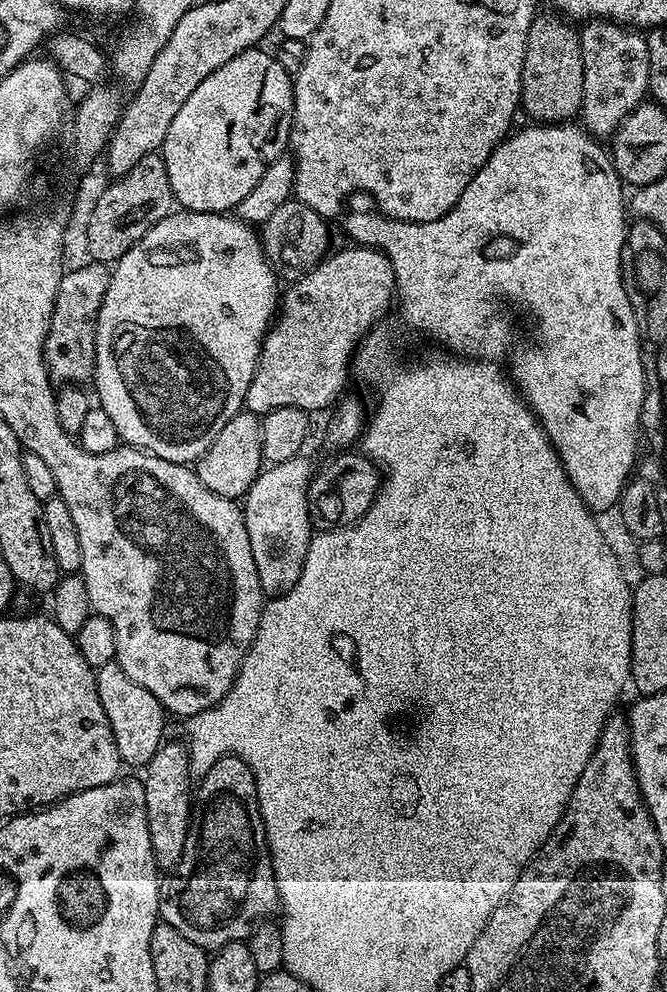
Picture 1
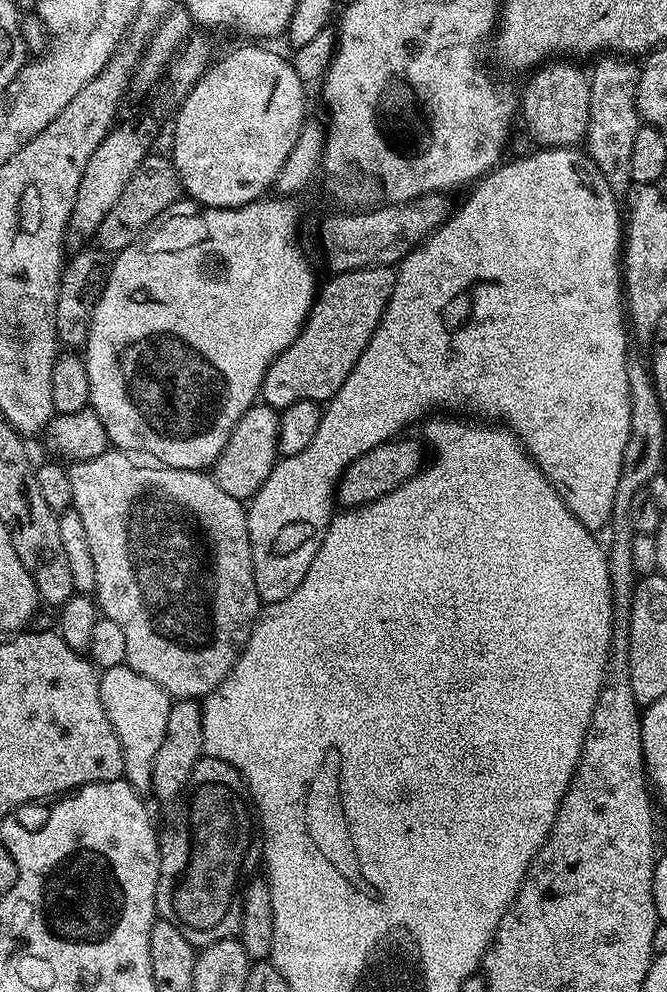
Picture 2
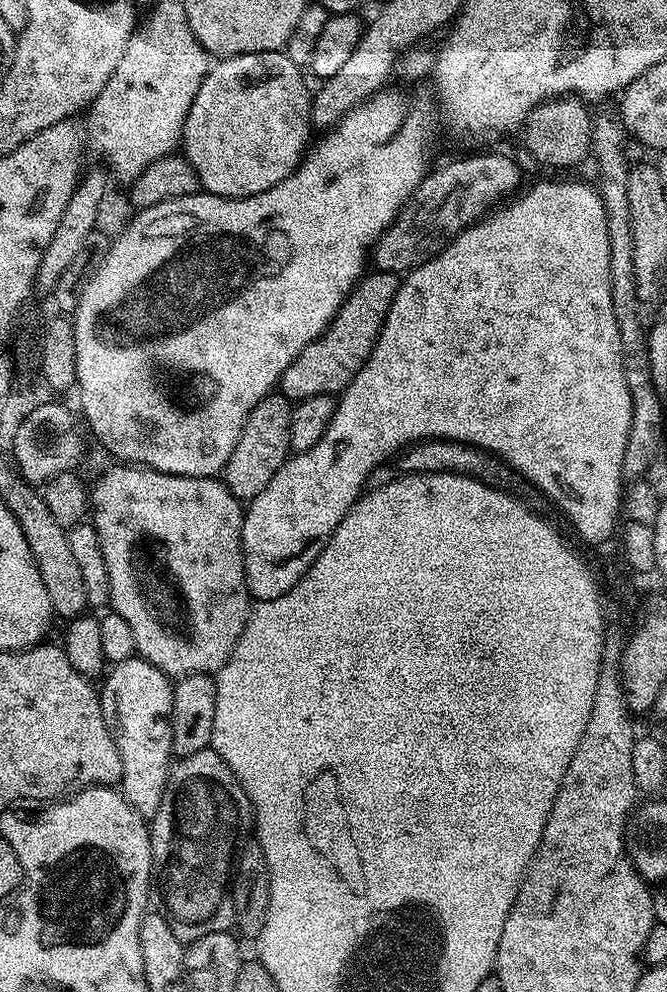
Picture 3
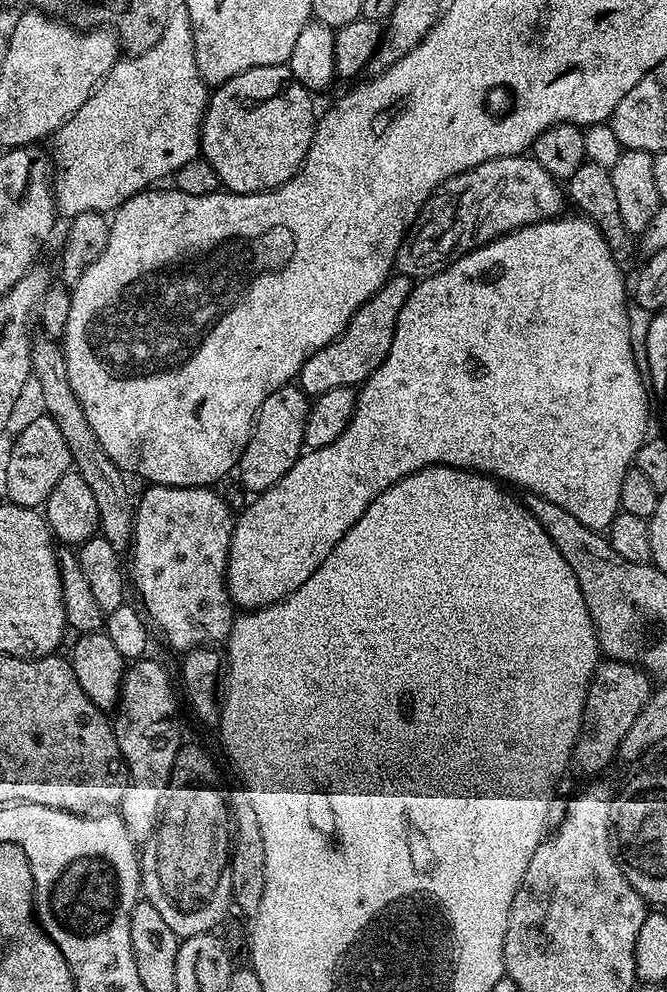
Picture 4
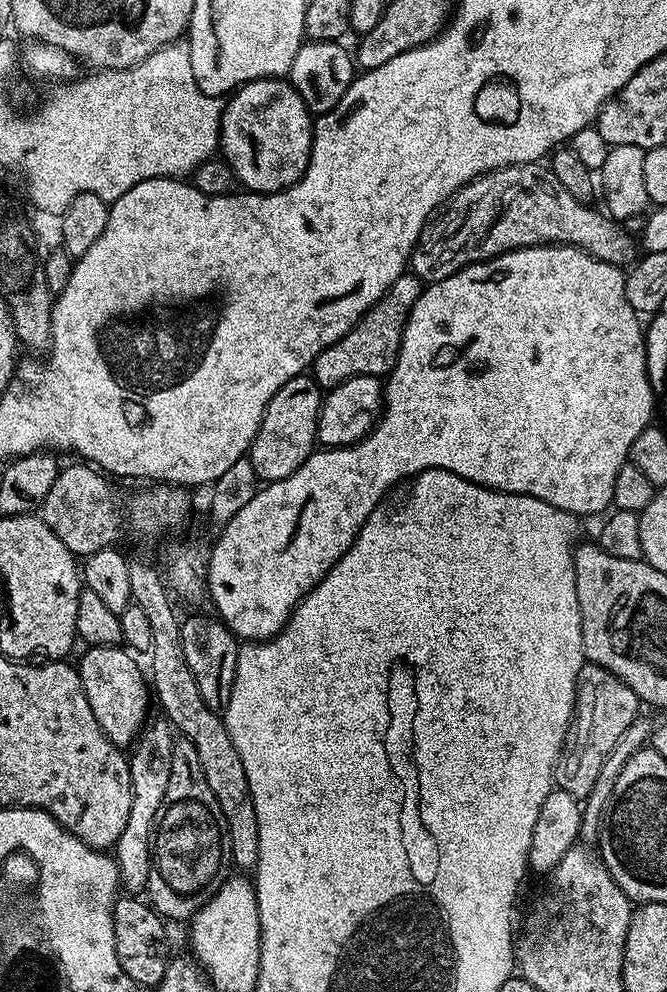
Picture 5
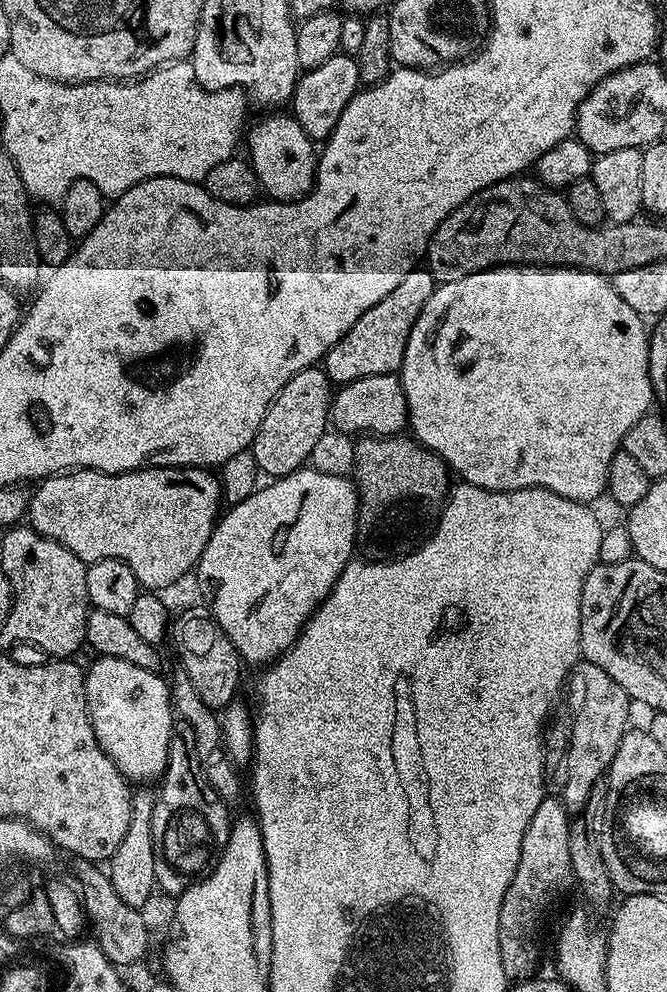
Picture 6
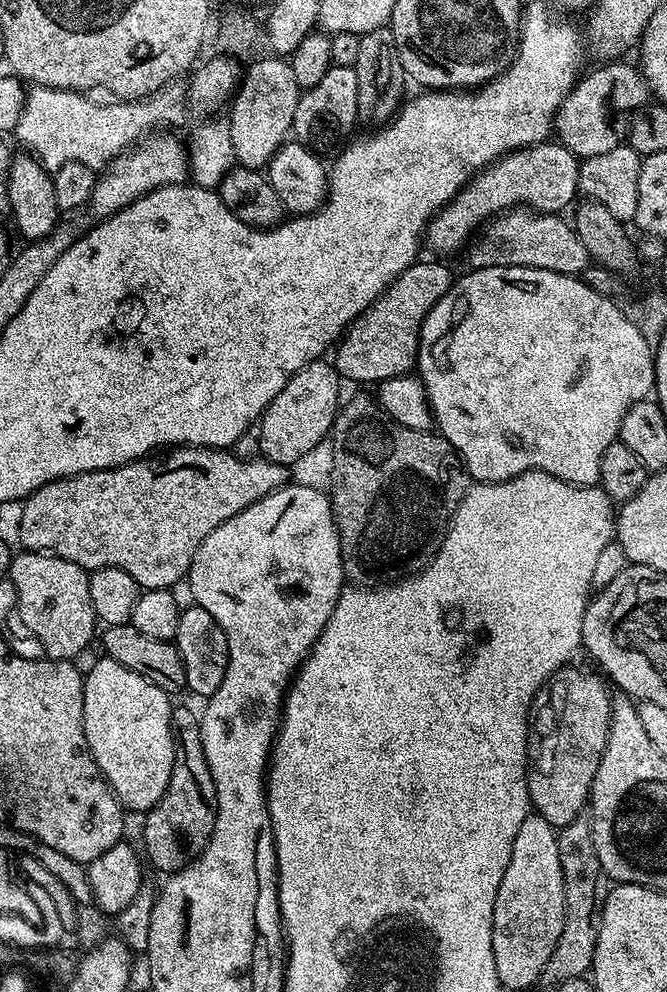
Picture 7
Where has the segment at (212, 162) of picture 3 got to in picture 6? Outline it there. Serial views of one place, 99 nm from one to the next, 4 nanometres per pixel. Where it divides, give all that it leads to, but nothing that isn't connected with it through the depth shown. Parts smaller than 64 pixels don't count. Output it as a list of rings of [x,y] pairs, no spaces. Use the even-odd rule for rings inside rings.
[[[272,116],[265,124],[256,124],[246,132],[246,144],[248,140],[247,159],[256,177],[260,179],[260,187],[265,193],[269,192],[271,199],[276,202],[291,202],[308,195],[316,182],[317,149],[314,142],[302,130],[295,116]]]

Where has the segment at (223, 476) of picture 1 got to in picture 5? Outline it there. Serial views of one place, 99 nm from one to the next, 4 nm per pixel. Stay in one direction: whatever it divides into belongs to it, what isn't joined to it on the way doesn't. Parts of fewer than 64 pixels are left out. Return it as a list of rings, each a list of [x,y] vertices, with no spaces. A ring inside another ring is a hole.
[[[311,375],[295,376],[270,398],[264,407],[264,417],[250,449],[250,459],[260,482],[290,478],[302,462],[306,462],[317,447],[316,427],[320,413],[322,389]]]

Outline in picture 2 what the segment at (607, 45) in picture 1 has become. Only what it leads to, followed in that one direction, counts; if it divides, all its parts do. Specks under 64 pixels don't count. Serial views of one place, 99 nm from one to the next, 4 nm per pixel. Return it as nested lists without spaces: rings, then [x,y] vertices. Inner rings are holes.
[[[604,54],[595,61],[588,76],[590,86],[590,126],[586,137],[586,151],[596,165],[602,170],[602,178],[610,182],[610,190],[623,197],[627,188],[633,187],[630,174],[630,153],[634,147],[634,134],[642,126],[636,109],[636,95],[640,81],[640,68],[631,59],[619,54]]]

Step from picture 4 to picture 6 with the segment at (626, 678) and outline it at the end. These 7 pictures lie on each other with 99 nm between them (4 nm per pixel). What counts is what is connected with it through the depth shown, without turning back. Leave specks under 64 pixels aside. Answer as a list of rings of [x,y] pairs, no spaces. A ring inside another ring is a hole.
[[[581,659],[568,674],[563,704],[560,717],[551,721],[546,732],[544,779],[565,808],[580,810],[595,784],[605,779],[624,733],[629,731],[630,698],[626,690],[622,690],[606,670],[602,670],[602,666]]]

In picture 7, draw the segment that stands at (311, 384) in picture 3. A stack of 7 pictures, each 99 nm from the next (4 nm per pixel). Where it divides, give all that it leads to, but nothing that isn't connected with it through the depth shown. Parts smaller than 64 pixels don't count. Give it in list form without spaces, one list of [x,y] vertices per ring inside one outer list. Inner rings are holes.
[[[423,260],[402,270],[397,280],[384,290],[368,310],[348,325],[348,331],[335,345],[334,367],[345,381],[357,380],[360,384],[376,386],[381,380],[407,376],[416,368],[416,356],[420,353],[420,327],[424,325],[432,307],[452,289],[454,283],[454,275],[446,265],[439,264],[436,260]]]

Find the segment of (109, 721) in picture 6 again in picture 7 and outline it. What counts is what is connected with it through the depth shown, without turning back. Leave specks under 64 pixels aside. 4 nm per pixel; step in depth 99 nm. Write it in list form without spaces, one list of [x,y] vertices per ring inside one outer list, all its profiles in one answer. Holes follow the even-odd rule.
[[[100,658],[84,676],[82,722],[88,749],[98,770],[111,786],[112,793],[129,813],[147,814],[160,801],[162,794],[166,794],[166,786],[170,782],[176,757],[176,740],[172,736],[174,704],[168,700],[171,700],[169,693],[154,686],[154,682],[142,678],[142,674],[134,674],[134,670],[126,670],[126,666],[107,658]]]

